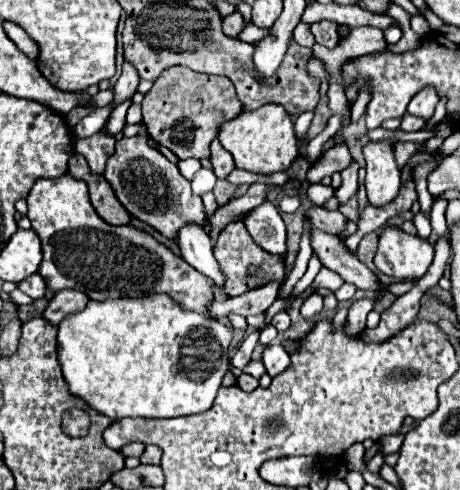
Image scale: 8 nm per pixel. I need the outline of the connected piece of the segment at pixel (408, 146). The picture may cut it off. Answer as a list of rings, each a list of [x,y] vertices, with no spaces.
[[[412,141],[396,143],[396,145],[392,147],[392,151],[394,151],[394,155],[396,155],[396,163],[398,163],[398,167],[404,167],[404,163],[410,159],[412,153],[416,153],[416,149],[418,149],[418,143],[412,143]]]

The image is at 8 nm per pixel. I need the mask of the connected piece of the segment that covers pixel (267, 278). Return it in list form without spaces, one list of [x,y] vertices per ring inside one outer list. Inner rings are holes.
[[[242,221],[228,223],[228,227],[220,233],[220,237],[214,245],[214,257],[220,265],[220,269],[224,271],[224,291],[226,291],[228,297],[242,295],[250,289],[262,287],[264,283],[272,283],[272,281],[282,283],[284,275],[286,275],[284,257],[282,255],[272,255],[272,253],[256,247],[256,243],[252,243],[252,237],[244,229]]]

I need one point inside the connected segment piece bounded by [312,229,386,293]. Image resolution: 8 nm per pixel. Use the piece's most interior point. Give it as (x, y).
(332, 253)

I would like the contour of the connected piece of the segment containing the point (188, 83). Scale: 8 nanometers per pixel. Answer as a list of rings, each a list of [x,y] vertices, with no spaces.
[[[188,67],[164,69],[142,101],[142,121],[148,135],[158,145],[164,145],[178,155],[178,159],[208,157],[210,143],[216,139],[220,123],[236,117],[240,111],[242,103],[238,101],[230,79],[188,71]]]

